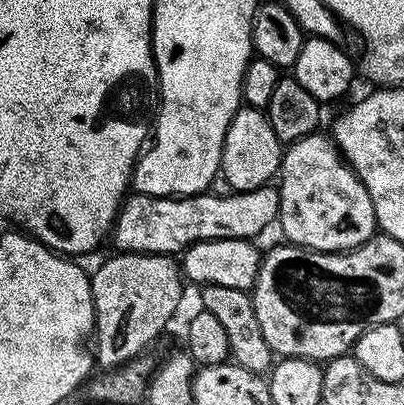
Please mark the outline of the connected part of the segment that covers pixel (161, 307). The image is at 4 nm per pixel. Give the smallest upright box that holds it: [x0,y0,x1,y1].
[90,251,184,371]

